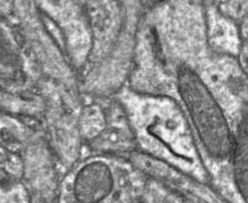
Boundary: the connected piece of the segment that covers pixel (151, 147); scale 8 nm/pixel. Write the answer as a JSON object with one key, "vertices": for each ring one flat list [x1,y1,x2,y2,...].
{"vertices":[[129,84,123,85,111,99,123,106,134,132,137,149,165,161,199,183,209,185,209,173,202,163,187,119,175,100,168,96,137,93]]}

